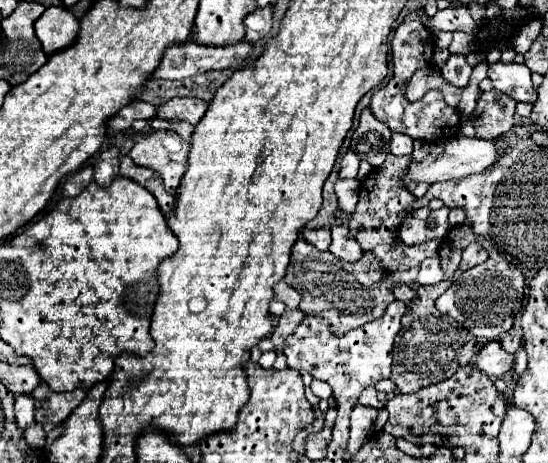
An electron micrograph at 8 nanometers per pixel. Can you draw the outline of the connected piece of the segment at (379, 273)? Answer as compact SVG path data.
M300 235L292 247L284 281L300 293L300 309L306 315L328 319L332 323L332 331L336 331L336 335L342 335L344 331L356 329L368 321L382 317L386 307L394 301L392 287L396 283L414 283L420 263L426 257L438 255L440 243L442 241L432 239L416 247L378 245L376 249L366 251L358 261L348 263L336 259L330 251L318 251Z

